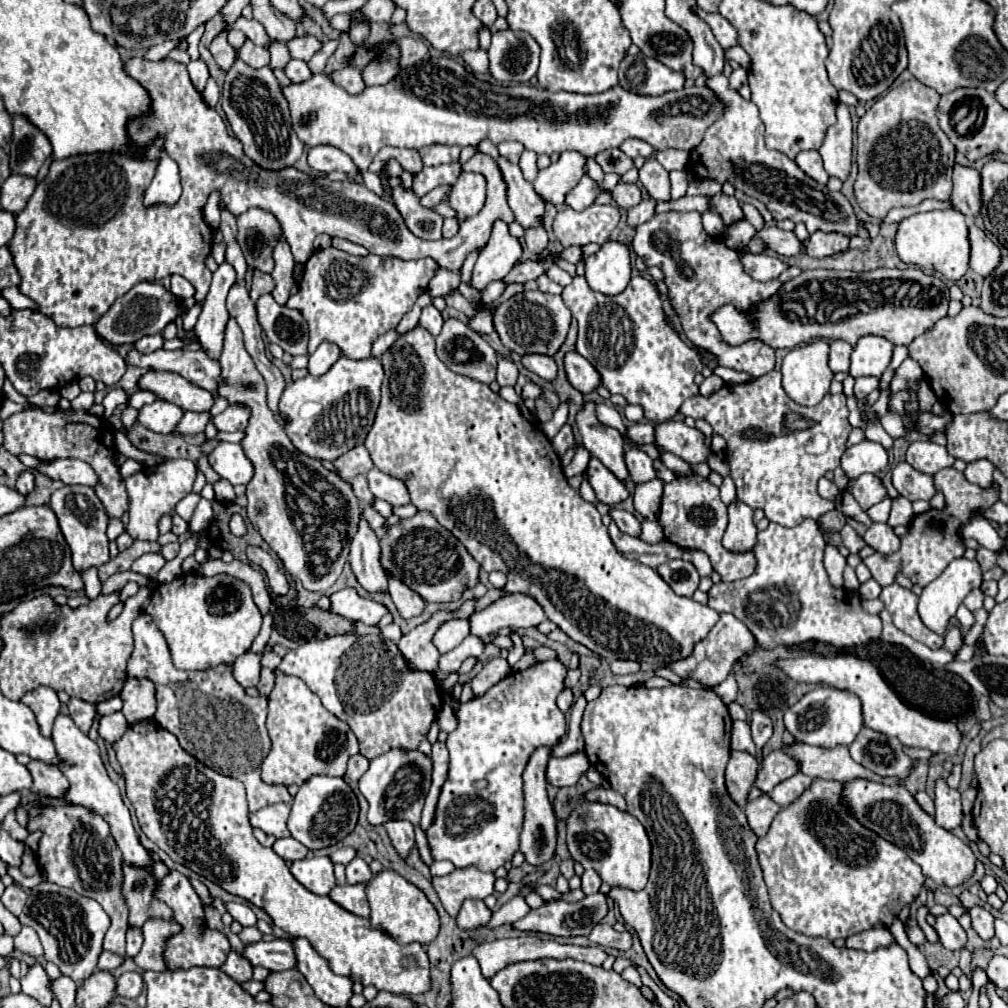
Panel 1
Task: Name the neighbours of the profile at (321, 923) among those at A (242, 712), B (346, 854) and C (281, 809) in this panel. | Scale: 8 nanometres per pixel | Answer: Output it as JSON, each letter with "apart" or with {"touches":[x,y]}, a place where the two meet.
{"A":{"touches":[204,763]},"B":"apart","C":{"touches":[250,821]}}

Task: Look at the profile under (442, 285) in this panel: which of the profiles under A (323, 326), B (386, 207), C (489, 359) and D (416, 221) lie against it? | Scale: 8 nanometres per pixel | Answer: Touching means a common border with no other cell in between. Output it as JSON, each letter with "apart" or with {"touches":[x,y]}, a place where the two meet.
{"A":{"touches":[432,279]},"B":{"touches":[448,269]},"C":"apart","D":"apart"}

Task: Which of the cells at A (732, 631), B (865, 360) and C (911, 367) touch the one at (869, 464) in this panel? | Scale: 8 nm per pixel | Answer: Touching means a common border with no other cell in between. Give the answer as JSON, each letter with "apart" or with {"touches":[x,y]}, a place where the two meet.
{"A":"apart","B":"apart","C":"apart"}

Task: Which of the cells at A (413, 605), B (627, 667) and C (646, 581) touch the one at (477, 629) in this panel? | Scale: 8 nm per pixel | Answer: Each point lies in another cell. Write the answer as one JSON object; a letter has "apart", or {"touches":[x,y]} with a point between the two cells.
{"A":"apart","B":"apart","C":{"touches":[534,600]}}

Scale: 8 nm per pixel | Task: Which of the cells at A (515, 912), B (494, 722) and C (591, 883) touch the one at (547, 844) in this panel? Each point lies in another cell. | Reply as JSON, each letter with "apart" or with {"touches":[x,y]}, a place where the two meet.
{"A":"apart","B":{"touches":[523,794]},"C":"apart"}

